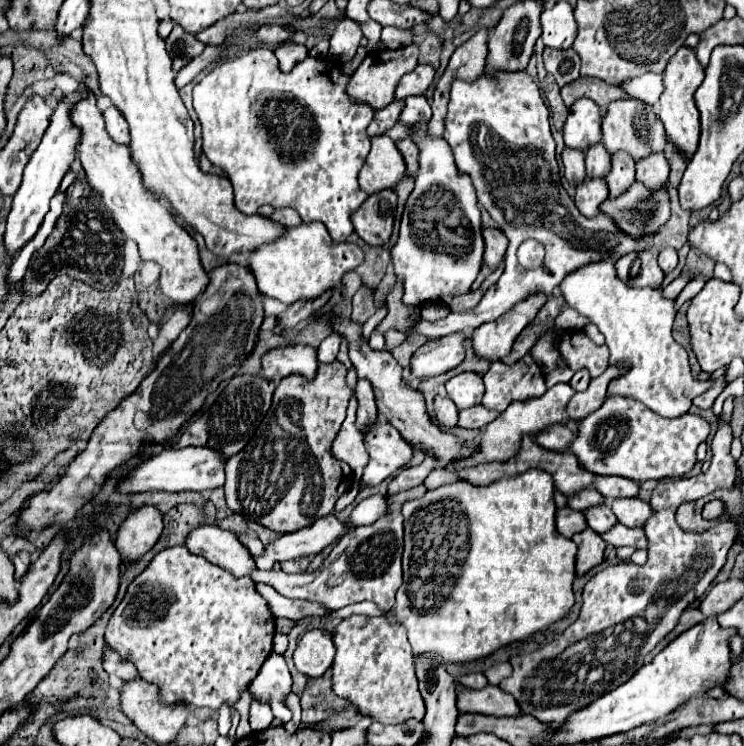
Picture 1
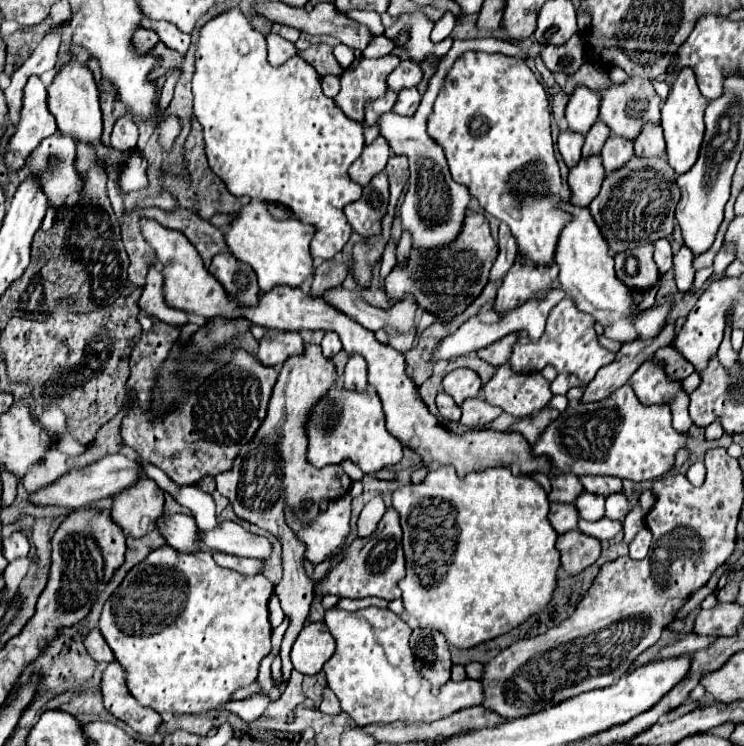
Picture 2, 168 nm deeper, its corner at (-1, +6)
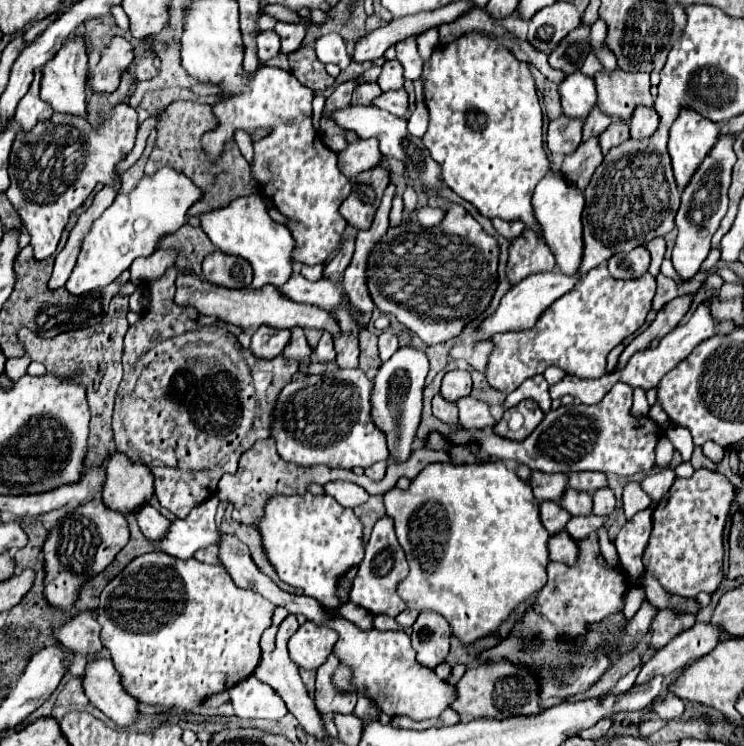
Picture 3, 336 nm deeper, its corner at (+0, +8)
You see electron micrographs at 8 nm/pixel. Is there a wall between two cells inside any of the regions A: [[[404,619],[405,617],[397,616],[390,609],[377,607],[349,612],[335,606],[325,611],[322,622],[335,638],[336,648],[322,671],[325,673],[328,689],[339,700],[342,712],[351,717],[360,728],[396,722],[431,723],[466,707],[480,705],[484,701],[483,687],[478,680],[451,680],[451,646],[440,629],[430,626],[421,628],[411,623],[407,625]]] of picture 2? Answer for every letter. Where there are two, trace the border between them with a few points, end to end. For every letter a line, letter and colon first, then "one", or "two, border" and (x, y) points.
A: two, border (413, 626), (409, 636), (409, 647), (417, 671), (427, 681), (434, 693), (450, 680)

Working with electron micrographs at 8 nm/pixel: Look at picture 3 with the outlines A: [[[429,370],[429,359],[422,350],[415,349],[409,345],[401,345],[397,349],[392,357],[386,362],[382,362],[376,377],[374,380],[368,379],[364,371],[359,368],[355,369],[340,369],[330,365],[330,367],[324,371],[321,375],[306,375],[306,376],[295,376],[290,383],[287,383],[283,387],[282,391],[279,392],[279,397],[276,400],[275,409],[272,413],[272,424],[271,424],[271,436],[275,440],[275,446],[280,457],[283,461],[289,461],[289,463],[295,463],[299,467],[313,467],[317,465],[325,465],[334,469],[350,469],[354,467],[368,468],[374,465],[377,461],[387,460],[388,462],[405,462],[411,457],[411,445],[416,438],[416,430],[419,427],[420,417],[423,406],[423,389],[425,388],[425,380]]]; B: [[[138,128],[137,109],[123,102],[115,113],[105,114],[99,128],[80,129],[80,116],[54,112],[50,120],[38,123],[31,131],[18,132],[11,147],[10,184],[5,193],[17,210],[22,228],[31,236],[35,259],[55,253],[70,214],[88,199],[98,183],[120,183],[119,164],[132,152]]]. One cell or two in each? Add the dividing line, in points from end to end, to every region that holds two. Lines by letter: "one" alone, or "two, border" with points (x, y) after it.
A: two, border (373, 381), (370, 396), (370, 414), (375, 425), (386, 436), (388, 460)
B: one

